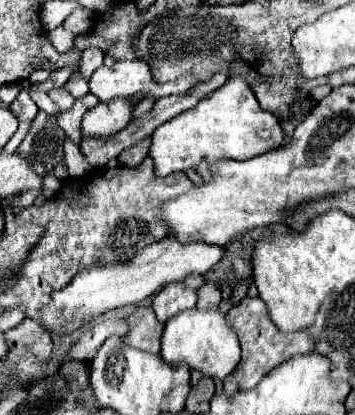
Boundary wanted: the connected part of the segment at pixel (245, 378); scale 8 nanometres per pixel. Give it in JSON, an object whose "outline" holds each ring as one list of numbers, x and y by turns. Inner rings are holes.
{"outline":[[246,296,240,304,236,304,228,314,230,326,234,326,240,346,242,346,242,360,236,368,236,382,240,384,240,388,254,388,262,376,266,376,272,368,276,368,278,364,282,364,284,360,288,360,290,356,296,354,308,354,310,350,314,350,314,340,308,332,280,332,278,326,272,322,270,312,266,308,266,304,260,298,250,298]]}

